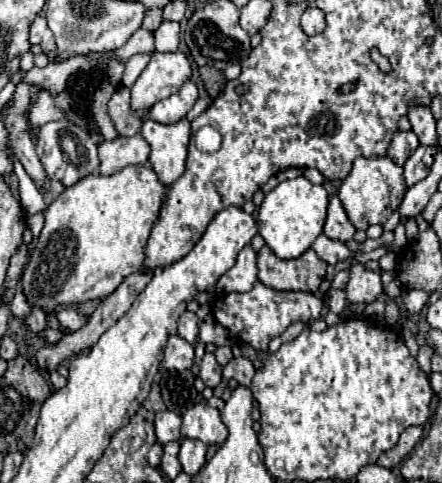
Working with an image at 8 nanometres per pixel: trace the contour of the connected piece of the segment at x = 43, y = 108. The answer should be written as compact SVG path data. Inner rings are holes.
M40 90L28 112L28 128L38 128L40 124L46 124L50 120L64 118L66 108L70 108L70 94L62 92L56 98L52 98L48 90Z

